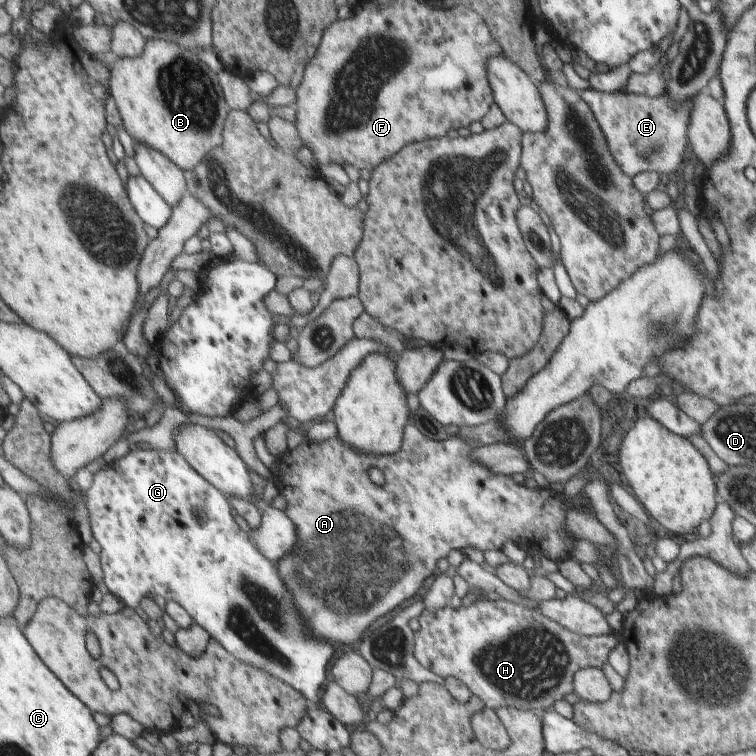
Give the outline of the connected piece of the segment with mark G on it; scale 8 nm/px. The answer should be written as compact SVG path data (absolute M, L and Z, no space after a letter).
M139 448L129 452L116 461L108 464L100 472L93 474L93 486L88 488L86 495L86 510L88 513L90 530L92 538L100 545L101 551L98 554L100 567L102 570L102 582L107 589L126 607L137 608L141 606L142 601L148 596L161 596L166 601L175 602L190 618L192 623L200 626L209 636L209 638L217 644L221 644L222 648L227 648L227 652L231 652L231 656L235 656L237 660L243 660L243 664L251 664L253 668L265 670L268 675L275 680L283 681L287 686L299 692L305 700L311 704L320 705L321 684L325 680L325 668L327 662L333 654L335 644L329 644L325 640L315 640L311 638L311 634L307 634L307 626L303 630L301 626L301 614L293 604L293 586L287 585L287 582L279 576L275 563L267 562L267 558L259 552L257 548L253 550L253 542L249 542L249 536L245 532L241 532L231 516L229 504L223 498L223 494L215 489L209 481L203 480L195 470L186 462L186 458L178 454L175 450L167 452L167 450L145 450Z

